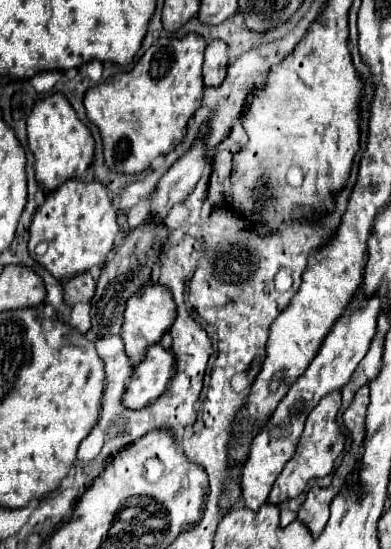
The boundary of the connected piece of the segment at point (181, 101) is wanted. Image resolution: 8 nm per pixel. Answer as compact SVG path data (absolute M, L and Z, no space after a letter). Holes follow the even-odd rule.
M189 33L183 39L157 39L139 59L139 63L129 71L115 75L107 85L105 81L91 87L85 93L85 111L87 119L99 129L103 139L103 153L105 153L105 165L119 175L137 175L151 167L151 161L155 157L167 155L173 151L185 137L185 127L191 115L201 107L203 99L203 53L205 53L205 39L201 35ZM139 123L141 129L135 131L133 125Z

